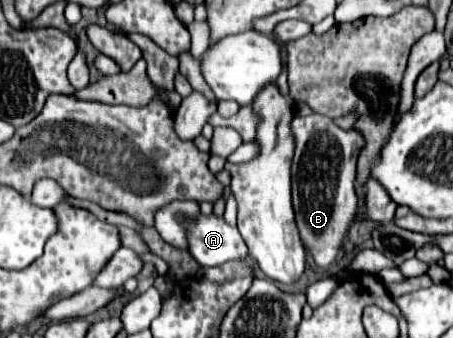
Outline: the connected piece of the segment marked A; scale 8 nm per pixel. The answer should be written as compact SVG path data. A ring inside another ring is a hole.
M177 214L177 220L187 230L191 256L201 266L221 266L247 254L247 246L235 226L229 226L223 216L197 214L193 218Z

